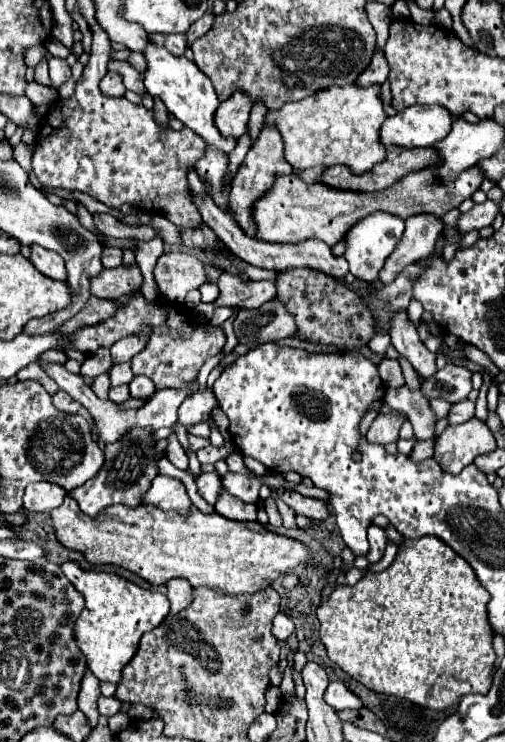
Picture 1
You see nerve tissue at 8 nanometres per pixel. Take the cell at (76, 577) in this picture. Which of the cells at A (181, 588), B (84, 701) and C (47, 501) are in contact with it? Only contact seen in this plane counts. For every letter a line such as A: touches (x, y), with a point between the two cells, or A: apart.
A: touches (168, 603)
B: touches (94, 675)
C: apart

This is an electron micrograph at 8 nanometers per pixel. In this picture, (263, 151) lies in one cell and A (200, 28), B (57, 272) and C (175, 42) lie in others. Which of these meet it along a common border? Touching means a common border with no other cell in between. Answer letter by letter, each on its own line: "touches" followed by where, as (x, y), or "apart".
A: apart
B: apart
C: apart

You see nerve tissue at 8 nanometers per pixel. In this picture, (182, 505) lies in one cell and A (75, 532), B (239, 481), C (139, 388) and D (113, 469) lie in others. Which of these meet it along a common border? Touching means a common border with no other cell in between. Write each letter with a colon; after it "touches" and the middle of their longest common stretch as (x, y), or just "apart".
A: touches (168, 510)
B: apart
C: apart
D: touches (148, 488)

